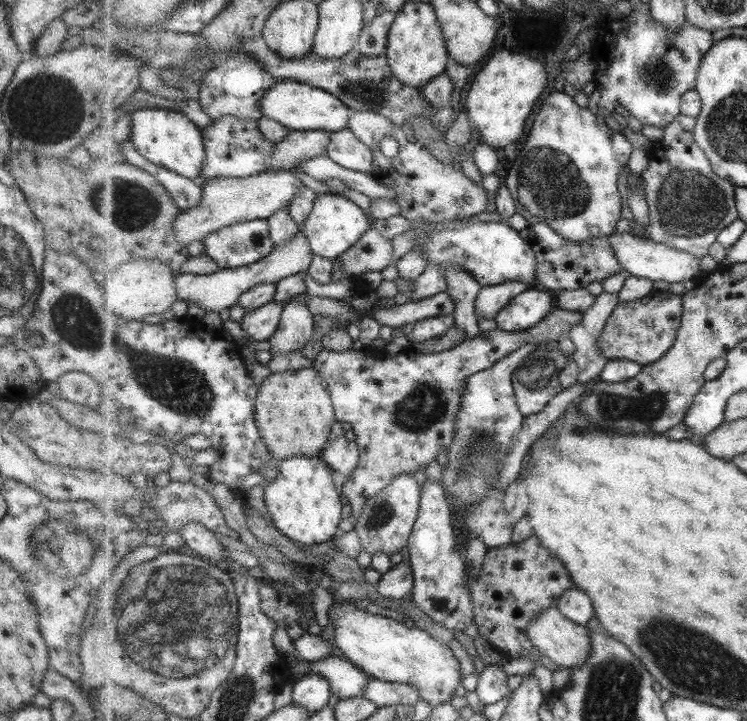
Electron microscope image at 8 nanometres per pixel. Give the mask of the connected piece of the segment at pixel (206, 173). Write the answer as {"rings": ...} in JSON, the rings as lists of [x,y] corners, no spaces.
{"rings":[[[227,115],[223,119],[212,121],[202,129],[202,132],[206,138],[207,160],[199,182],[204,183],[220,177],[248,178],[269,171],[273,152],[275,152],[275,143],[261,134],[257,119]]]}

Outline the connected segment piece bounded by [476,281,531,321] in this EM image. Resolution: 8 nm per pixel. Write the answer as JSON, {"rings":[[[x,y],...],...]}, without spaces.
{"rings":[[[519,281],[483,287],[477,297],[477,316],[495,321],[499,310],[503,310],[503,307],[507,306],[510,300],[513,300],[513,298],[530,288],[530,284]]]}

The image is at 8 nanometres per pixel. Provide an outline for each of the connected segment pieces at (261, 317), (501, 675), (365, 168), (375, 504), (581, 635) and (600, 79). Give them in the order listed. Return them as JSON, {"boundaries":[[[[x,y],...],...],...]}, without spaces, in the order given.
{"boundaries":[[[[274,300],[245,313],[240,322],[247,339],[257,341],[269,341],[274,332],[279,328],[285,303]]],[[[502,662],[488,665],[483,669],[479,674],[475,691],[483,705],[495,704],[503,698],[512,696],[509,675],[503,670]]],[[[349,128],[331,134],[331,144],[327,146],[326,153],[333,161],[349,170],[362,173],[374,170],[373,150]]],[[[405,473],[397,477],[381,493],[367,499],[363,513],[354,528],[360,538],[362,548],[371,555],[383,552],[390,556],[408,546],[415,523],[418,522],[421,497],[422,487],[419,486],[417,478],[411,473]]],[[[558,605],[543,611],[537,620],[531,623],[530,639],[539,648],[539,653],[553,661],[559,668],[575,668],[583,665],[590,658],[591,650],[594,648],[588,628],[567,618],[559,610]]],[[[639,1],[632,5],[631,13],[615,20],[598,20],[598,35],[592,53],[597,70],[595,72],[595,89],[588,96],[588,107],[591,113],[604,117],[615,111],[617,104],[624,106],[631,115],[642,124],[664,129],[682,113],[682,98],[686,92],[696,90],[698,76],[703,59],[715,44],[711,31],[704,30],[695,24],[686,23],[684,30],[673,37],[666,27],[660,26],[651,16],[650,4]]]]}

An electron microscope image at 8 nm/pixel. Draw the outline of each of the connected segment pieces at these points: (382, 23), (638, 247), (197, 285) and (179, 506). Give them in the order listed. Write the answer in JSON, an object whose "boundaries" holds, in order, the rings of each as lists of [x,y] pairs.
{"boundaries":[[[[385,11],[376,16],[373,22],[364,25],[359,44],[361,53],[368,57],[386,54],[388,37],[397,15],[397,11]]],[[[611,232],[607,239],[611,241],[617,259],[621,261],[623,270],[628,271],[633,276],[639,278],[649,278],[649,280],[664,280],[670,282],[685,282],[697,274],[701,273],[701,259],[695,255],[681,249],[671,248],[665,243],[655,242],[645,236],[637,236],[632,232]]],[[[301,225],[299,234],[295,238],[291,238],[285,244],[275,246],[273,252],[259,260],[259,262],[236,269],[219,269],[219,271],[208,275],[197,273],[179,274],[177,277],[177,292],[179,292],[179,299],[185,301],[187,305],[197,304],[205,311],[221,312],[221,310],[231,308],[233,304],[238,304],[238,300],[243,294],[258,284],[265,282],[277,284],[289,276],[308,272],[314,258],[315,254],[311,248],[310,239],[306,237],[306,234],[303,234],[303,226]]],[[[173,481],[164,487],[157,486],[155,487],[155,494],[151,496],[149,503],[161,515],[168,530],[181,532],[183,525],[199,522],[203,523],[209,530],[214,531],[215,534],[237,538],[237,540],[242,538],[239,532],[229,528],[223,512],[219,509],[215,499],[213,499],[213,495],[193,482]]]]}

